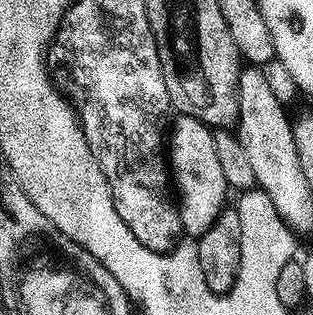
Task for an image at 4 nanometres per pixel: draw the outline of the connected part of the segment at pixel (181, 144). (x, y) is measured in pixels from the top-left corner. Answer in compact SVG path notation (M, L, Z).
M190 113L179 116L171 125L169 137L169 163L173 181L177 183L181 201L177 206L186 236L198 239L213 225L226 206L229 188L218 151L214 130Z

